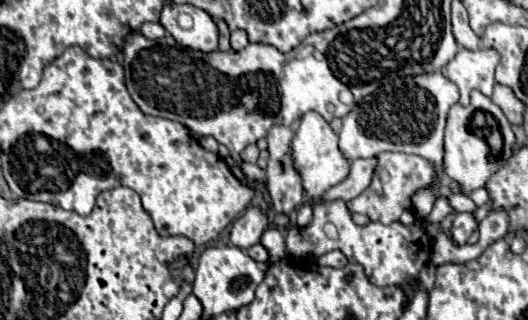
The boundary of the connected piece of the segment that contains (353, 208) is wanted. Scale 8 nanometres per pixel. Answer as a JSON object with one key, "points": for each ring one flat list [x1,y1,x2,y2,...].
{"points":[[382,152,376,156,378,162,378,172,372,180,372,184,354,200,348,202,350,212,360,212,366,214,374,222,382,224,392,224,400,218,400,214,410,208,410,198,416,190,430,188,436,184,436,168,432,162,420,156,410,156,402,152]]}

